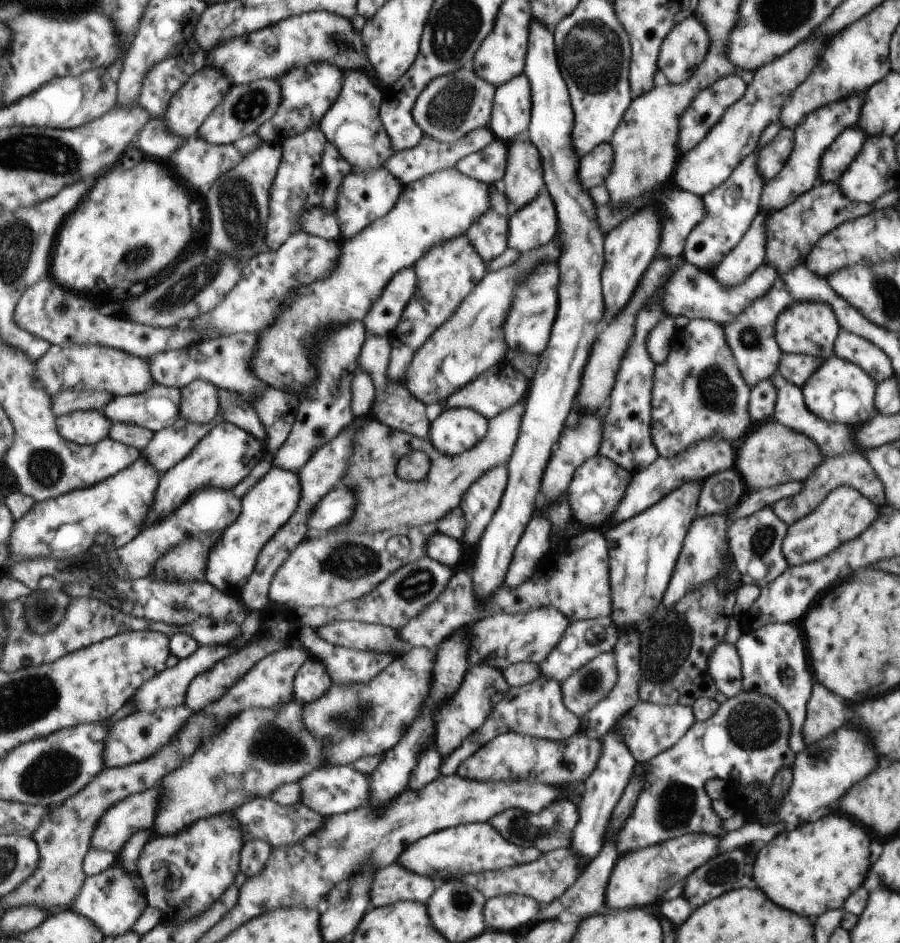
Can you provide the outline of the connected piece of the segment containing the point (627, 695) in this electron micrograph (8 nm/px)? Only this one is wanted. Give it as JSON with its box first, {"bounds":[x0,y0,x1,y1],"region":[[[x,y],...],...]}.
{"bounds":[580,632,642,741],"region":[[[626,632],[626,634],[619,635],[616,646],[612,651],[616,658],[618,682],[614,684],[610,694],[602,702],[598,702],[598,706],[590,708],[590,712],[586,712],[580,718],[580,732],[585,733],[592,740],[602,741],[602,738],[616,722],[623,716],[627,716],[631,708],[634,708],[634,706],[641,702],[639,688],[642,681],[642,669],[640,666],[639,632]]]}

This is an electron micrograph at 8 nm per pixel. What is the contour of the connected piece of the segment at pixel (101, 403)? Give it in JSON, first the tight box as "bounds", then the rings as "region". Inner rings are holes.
{"bounds":[51,389,114,417],"region":[[[67,389],[51,398],[53,412],[59,417],[76,411],[101,411],[104,406],[112,402],[114,396],[110,392]]]}

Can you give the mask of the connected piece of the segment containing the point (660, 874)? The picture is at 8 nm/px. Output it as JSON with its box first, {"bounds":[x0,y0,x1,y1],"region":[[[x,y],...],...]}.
{"bounds":[604,834,721,910],"region":[[[685,834],[622,855],[616,861],[609,876],[604,896],[606,898],[605,910],[624,910],[641,908],[641,906],[654,903],[660,904],[664,894],[676,882],[690,876],[697,868],[716,855],[720,840],[721,838],[706,836],[706,834]]]}

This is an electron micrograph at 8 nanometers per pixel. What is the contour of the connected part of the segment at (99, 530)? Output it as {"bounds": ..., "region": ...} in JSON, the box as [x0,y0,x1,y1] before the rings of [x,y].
{"bounds":[8,456,161,562],"region":[[[142,456],[132,467],[93,487],[38,501],[37,506],[22,516],[14,527],[14,538],[8,542],[10,554],[16,562],[50,557],[66,560],[72,556],[72,548],[76,552],[93,552],[94,544],[100,544],[104,546],[100,554],[104,554],[108,550],[124,547],[138,536],[142,524],[148,519],[161,475]]]}

